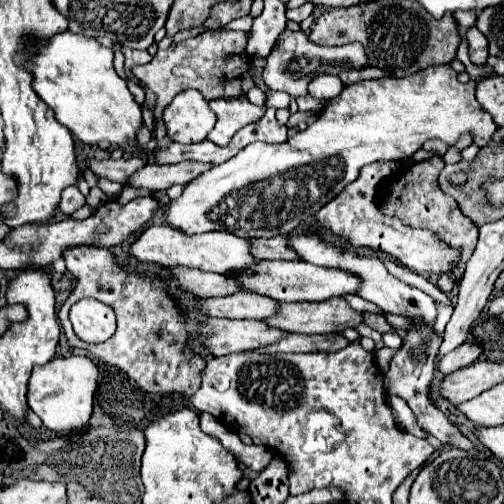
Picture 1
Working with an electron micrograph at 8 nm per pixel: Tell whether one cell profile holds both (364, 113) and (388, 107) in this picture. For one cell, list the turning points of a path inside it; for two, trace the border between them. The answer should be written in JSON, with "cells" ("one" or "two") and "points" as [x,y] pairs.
{"cells":"one","points":[[378,118]]}

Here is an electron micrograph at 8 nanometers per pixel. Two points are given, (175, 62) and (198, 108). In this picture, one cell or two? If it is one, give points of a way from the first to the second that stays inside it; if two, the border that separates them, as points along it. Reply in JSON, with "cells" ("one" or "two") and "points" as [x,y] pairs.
{"cells":"two","points":[[161,118],[166,106],[172,102],[176,94],[184,90],[189,90],[190,88],[199,90],[204,95],[204,98],[209,101]]}

